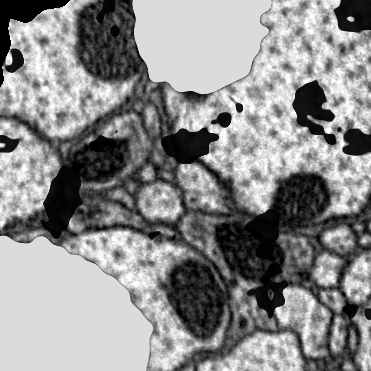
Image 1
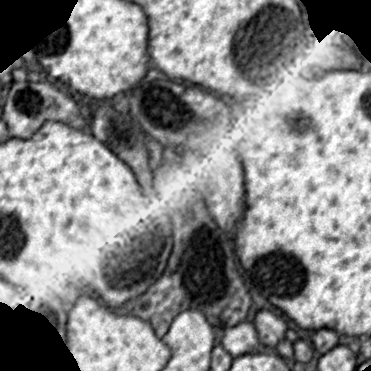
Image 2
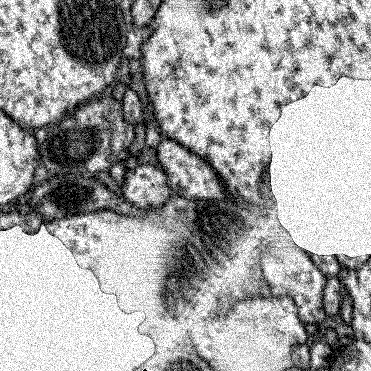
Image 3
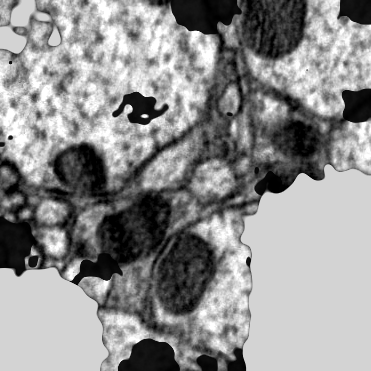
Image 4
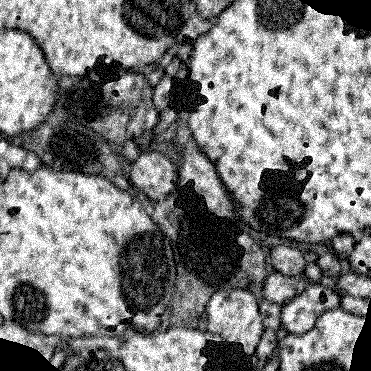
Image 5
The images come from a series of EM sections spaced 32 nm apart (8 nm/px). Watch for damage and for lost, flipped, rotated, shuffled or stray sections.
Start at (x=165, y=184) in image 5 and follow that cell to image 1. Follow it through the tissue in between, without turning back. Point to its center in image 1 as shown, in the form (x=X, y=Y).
(x=157, y=202)

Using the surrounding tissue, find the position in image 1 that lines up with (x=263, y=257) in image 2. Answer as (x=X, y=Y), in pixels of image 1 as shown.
(x=278, y=200)

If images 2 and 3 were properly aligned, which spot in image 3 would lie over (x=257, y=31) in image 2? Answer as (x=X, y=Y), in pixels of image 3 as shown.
(x=71, y=25)

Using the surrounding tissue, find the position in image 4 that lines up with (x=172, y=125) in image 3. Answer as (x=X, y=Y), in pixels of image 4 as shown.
(x=191, y=116)

